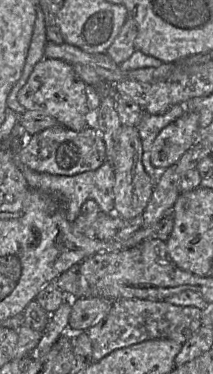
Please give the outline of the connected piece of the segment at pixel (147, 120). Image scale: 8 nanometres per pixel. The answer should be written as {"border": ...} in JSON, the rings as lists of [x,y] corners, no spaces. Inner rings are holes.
{"border":[[[184,104],[174,105],[169,109],[169,111],[162,115],[152,115],[144,112],[140,123],[136,127],[139,131],[143,147],[142,163],[154,185],[158,183],[162,172],[161,170],[155,168],[150,160],[150,152],[154,140],[163,128],[180,118],[184,113]]]}

